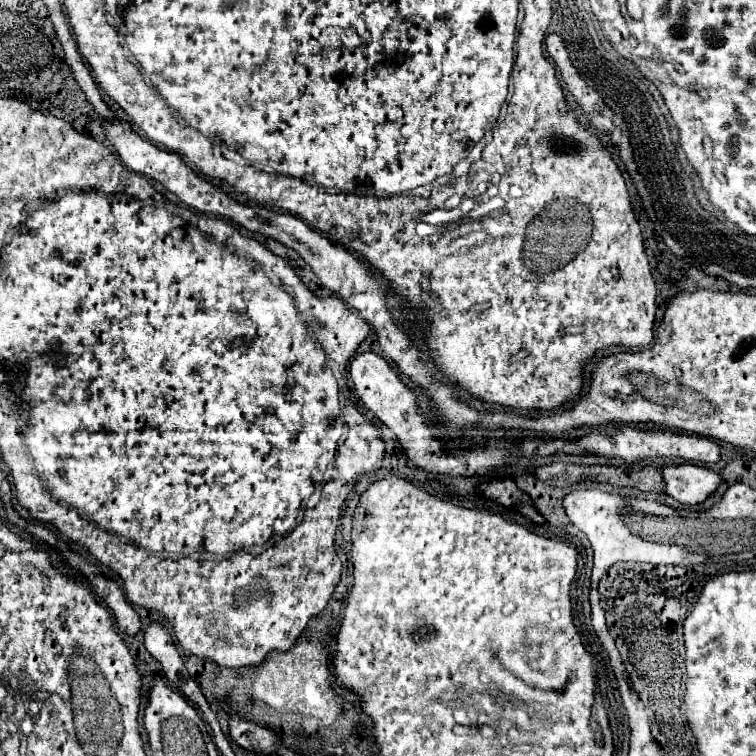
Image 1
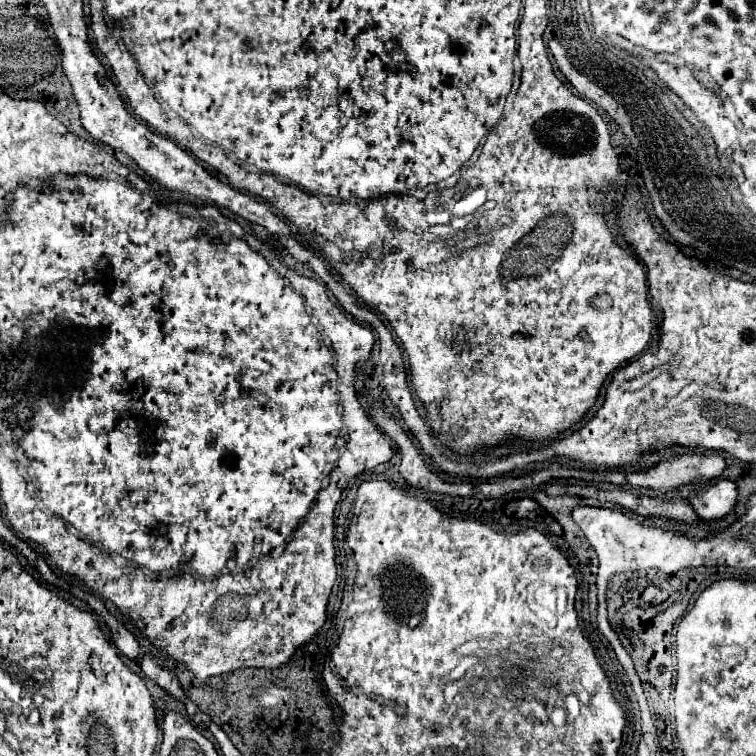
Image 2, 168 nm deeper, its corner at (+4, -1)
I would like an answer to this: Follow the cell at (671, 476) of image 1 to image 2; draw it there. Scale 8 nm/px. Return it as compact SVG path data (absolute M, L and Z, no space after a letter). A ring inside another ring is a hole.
M718 479L714 485L708 485L704 493L692 497L692 507L704 521L724 519L728 513L734 511L736 503L738 503L738 487L734 481L726 479Z

